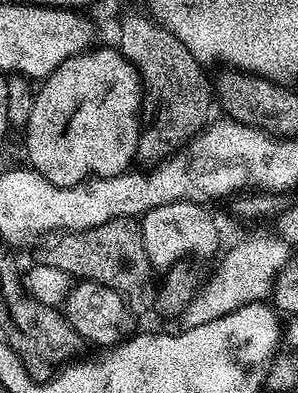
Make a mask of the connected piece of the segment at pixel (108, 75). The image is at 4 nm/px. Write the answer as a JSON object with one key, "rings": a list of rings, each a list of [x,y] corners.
{"rings":[[[95,47],[90,51],[77,53],[75,57],[66,62],[65,68],[54,79],[44,80],[40,85],[42,85],[41,91],[39,87],[34,99],[30,122],[23,130],[26,136],[25,153],[29,156],[28,164],[37,170],[39,175],[45,176],[51,183],[61,188],[71,188],[80,181],[88,181],[92,177],[117,176],[134,164],[142,131],[142,82],[136,69],[120,51],[113,47],[112,49],[96,49]]]}

